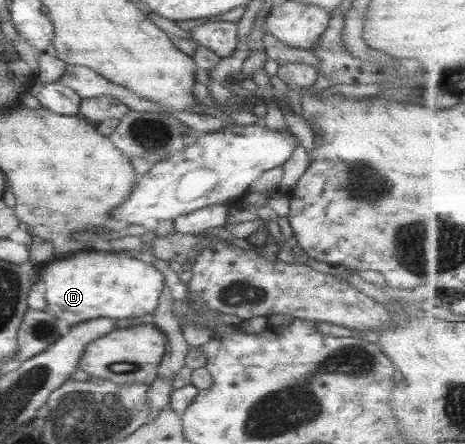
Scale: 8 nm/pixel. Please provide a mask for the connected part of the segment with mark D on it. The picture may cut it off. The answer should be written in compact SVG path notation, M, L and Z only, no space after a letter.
M98 253L78 254L59 257L42 265L39 269L40 281L44 285L44 299L47 312L53 318L66 322L69 326L82 323L90 319L106 317L108 319L128 319L139 317L148 320L156 309L159 295L163 289L163 275L149 265L147 259L132 258L130 255L98 255Z

